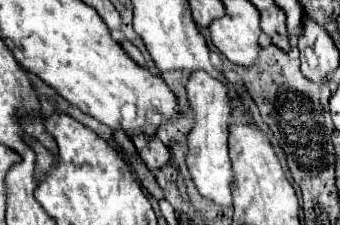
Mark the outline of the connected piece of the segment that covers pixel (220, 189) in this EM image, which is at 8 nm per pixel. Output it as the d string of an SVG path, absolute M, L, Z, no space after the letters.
M194 71L188 77L186 83L188 99L196 115L196 125L188 135L188 169L192 175L192 181L196 183L198 191L220 203L220 205L230 205L232 203L232 165L228 157L228 117L230 117L230 99L228 99L228 87L210 77L206 71Z

